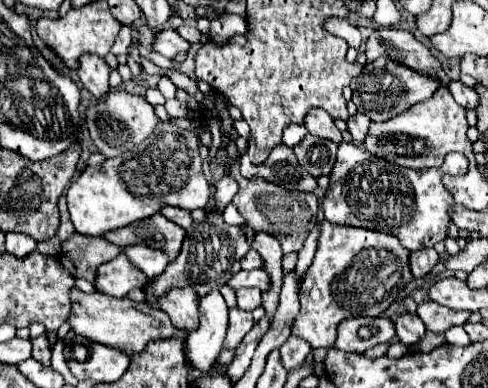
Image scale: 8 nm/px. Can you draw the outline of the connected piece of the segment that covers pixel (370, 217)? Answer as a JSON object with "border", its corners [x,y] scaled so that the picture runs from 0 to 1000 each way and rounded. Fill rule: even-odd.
{"border":[[[701,363],[660,518],[664,559],[684,580],[746,585],[811,606],[836,647],[889,637],[918,606],[918,534],[930,528],[922,497],[906,477],[906,451],[902,436],[852,441],[816,430],[725,369]]]}

